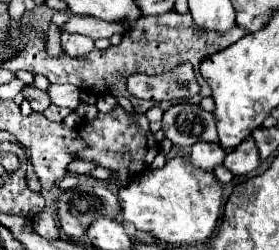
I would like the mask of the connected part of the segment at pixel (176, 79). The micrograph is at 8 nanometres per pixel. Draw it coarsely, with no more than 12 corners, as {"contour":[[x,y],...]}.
{"contour":[[192,64],[160,75],[133,74],[133,96],[161,102],[195,96]]}

